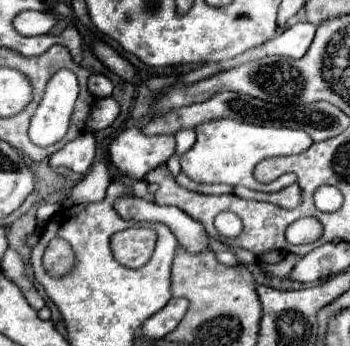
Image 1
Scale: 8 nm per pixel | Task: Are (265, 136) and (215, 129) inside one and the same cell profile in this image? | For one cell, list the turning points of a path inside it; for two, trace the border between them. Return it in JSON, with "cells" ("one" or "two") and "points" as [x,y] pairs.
{"cells":"one","points":[[240,138]]}

